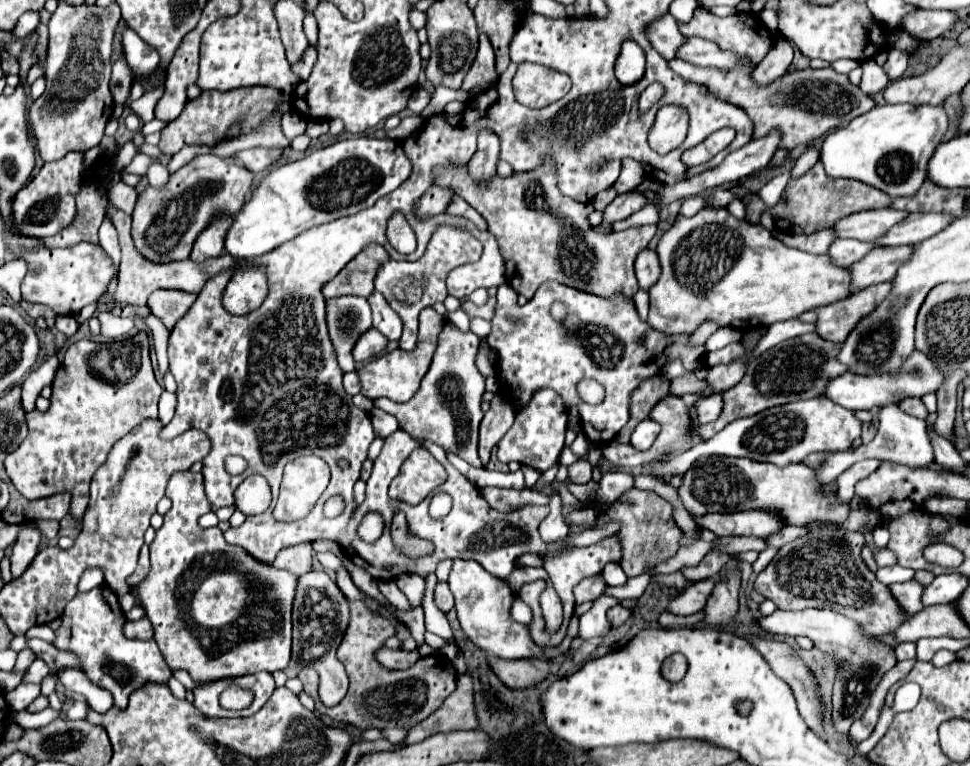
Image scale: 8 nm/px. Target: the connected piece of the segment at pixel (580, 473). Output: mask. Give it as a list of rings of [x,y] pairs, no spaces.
[[[584,459],[572,463],[568,467],[568,477],[574,483],[588,483],[592,479],[592,465],[588,461],[584,461]]]

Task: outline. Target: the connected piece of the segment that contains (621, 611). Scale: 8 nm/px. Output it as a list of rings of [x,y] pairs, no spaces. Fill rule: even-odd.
[[[620,605],[608,609],[608,621],[612,623],[612,627],[620,627],[620,625],[624,625],[624,623],[630,619],[630,615],[632,615],[632,613],[630,613],[628,609],[620,607]]]

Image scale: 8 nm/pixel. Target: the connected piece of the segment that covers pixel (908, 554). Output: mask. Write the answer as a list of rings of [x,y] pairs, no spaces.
[[[908,513],[898,521],[892,521],[890,525],[886,525],[892,533],[888,549],[894,551],[898,565],[910,569],[926,569],[932,571],[934,575],[940,575],[944,573],[944,567],[928,563],[924,559],[924,547],[936,541],[928,537],[928,523],[930,523],[928,513]]]

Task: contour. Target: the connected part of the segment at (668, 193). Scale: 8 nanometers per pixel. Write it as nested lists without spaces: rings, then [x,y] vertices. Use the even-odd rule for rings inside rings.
[[[772,129],[768,135],[764,135],[764,137],[760,137],[760,139],[754,139],[754,141],[750,141],[746,147],[742,147],[742,149],[730,153],[730,155],[726,157],[726,161],[724,161],[722,165],[718,165],[718,169],[714,169],[714,171],[710,171],[710,173],[702,173],[702,175],[698,175],[698,177],[692,177],[690,181],[682,181],[682,185],[674,185],[674,187],[660,185],[662,203],[666,205],[666,203],[672,203],[672,201],[676,201],[676,199],[686,199],[686,197],[692,197],[692,195],[698,195],[698,193],[710,189],[710,187],[716,187],[716,185],[722,185],[722,183],[728,183],[728,181],[740,181],[740,179],[744,179],[744,177],[748,177],[748,175],[752,175],[752,173],[756,173],[756,171],[766,169],[768,163],[770,163],[770,159],[772,159],[772,155],[776,153],[780,141],[782,141],[782,133],[780,133],[778,129]]]

